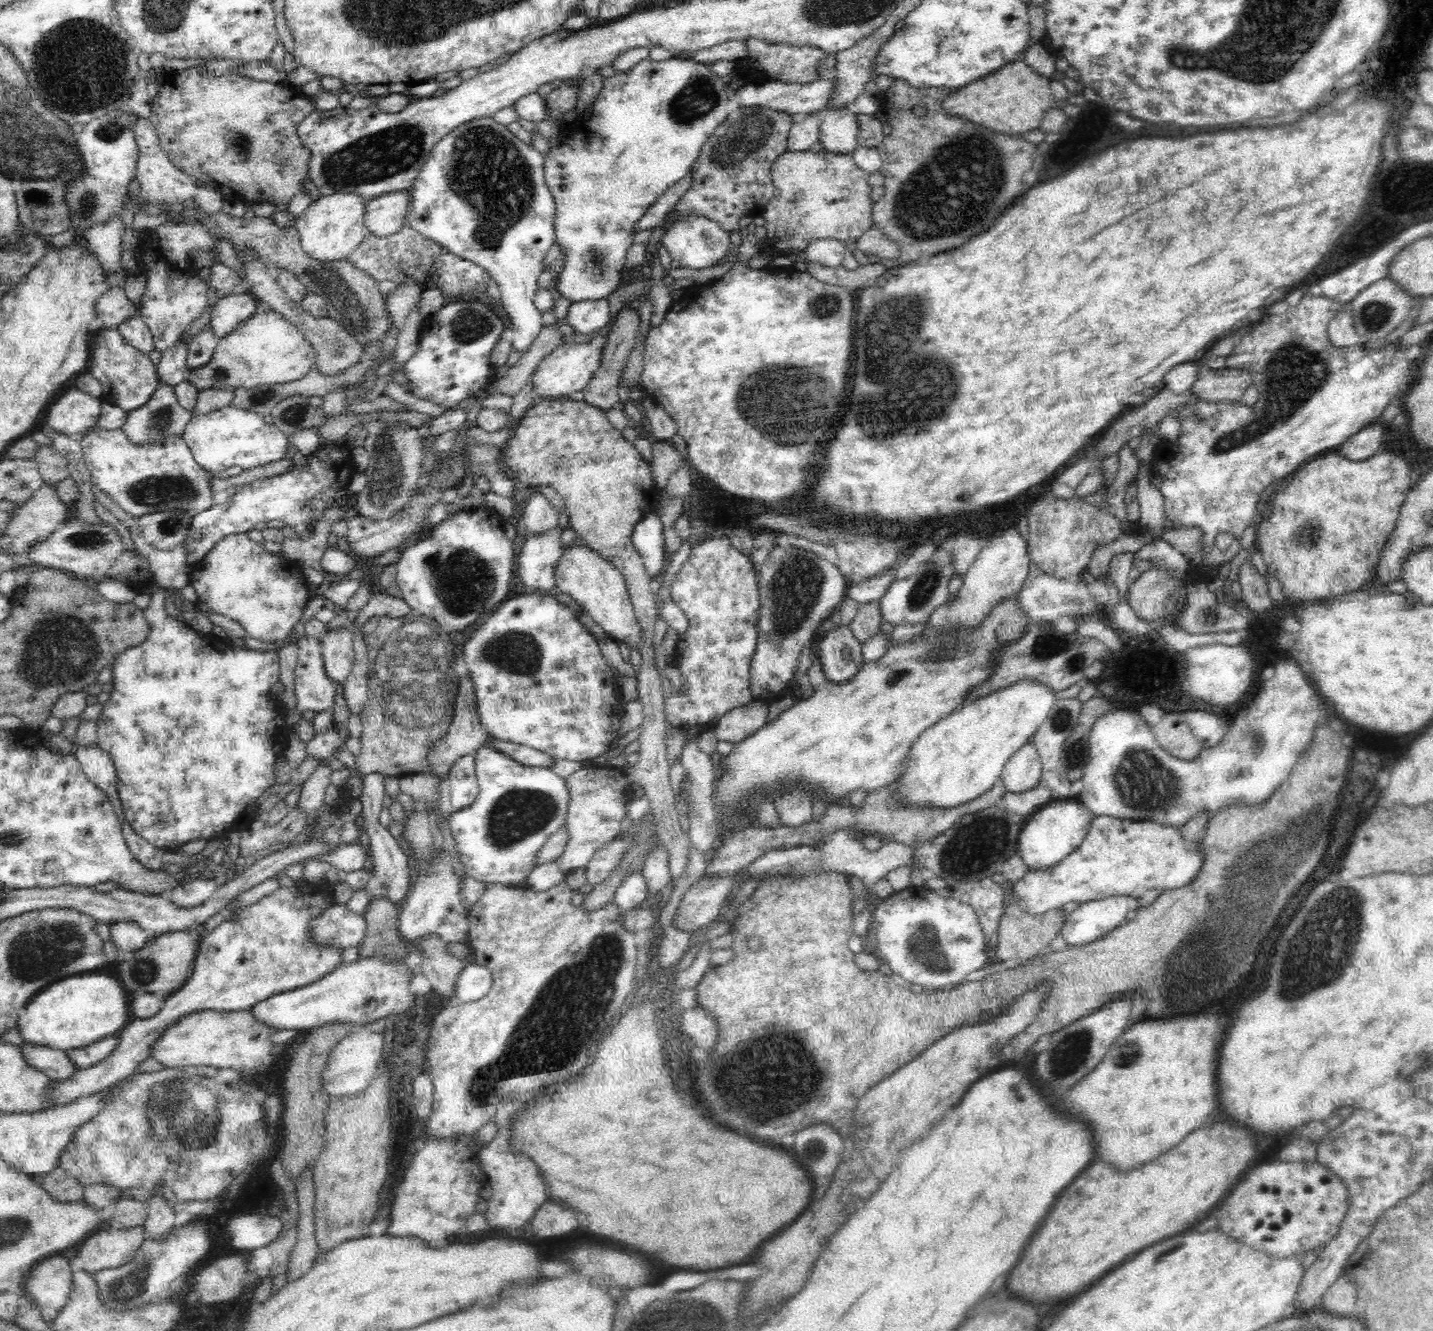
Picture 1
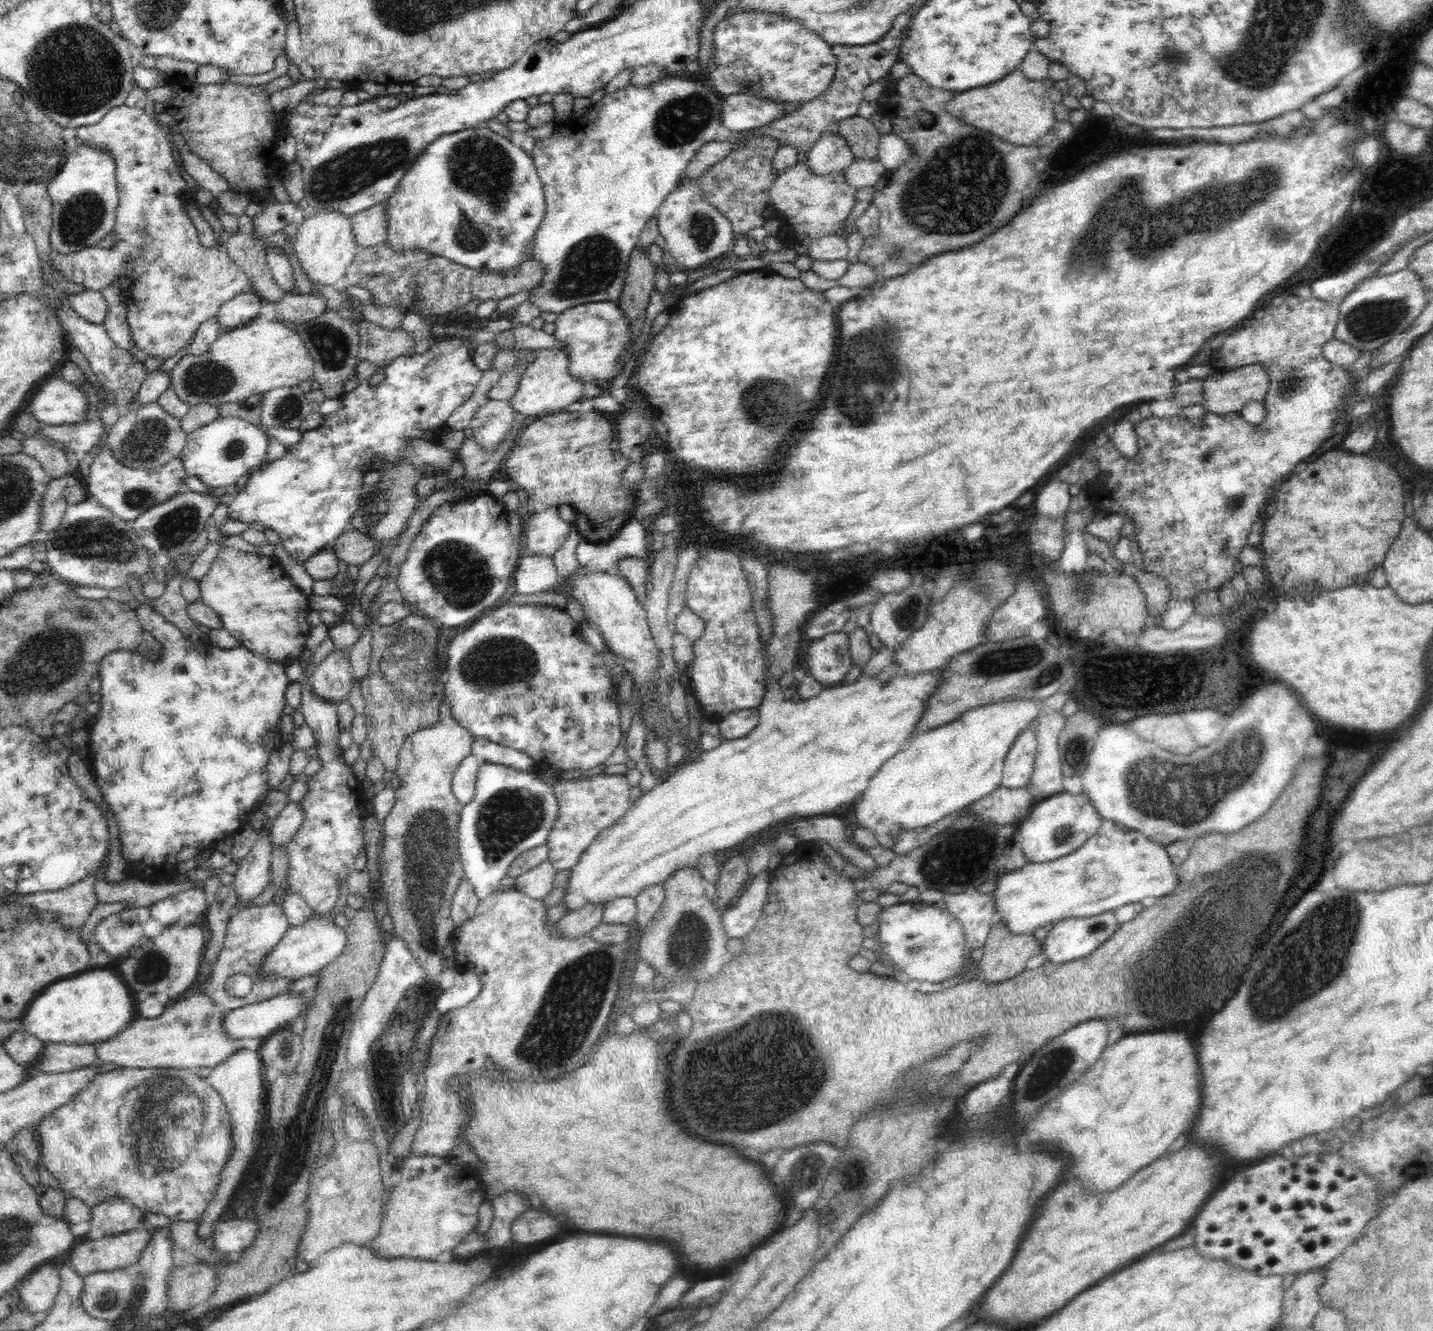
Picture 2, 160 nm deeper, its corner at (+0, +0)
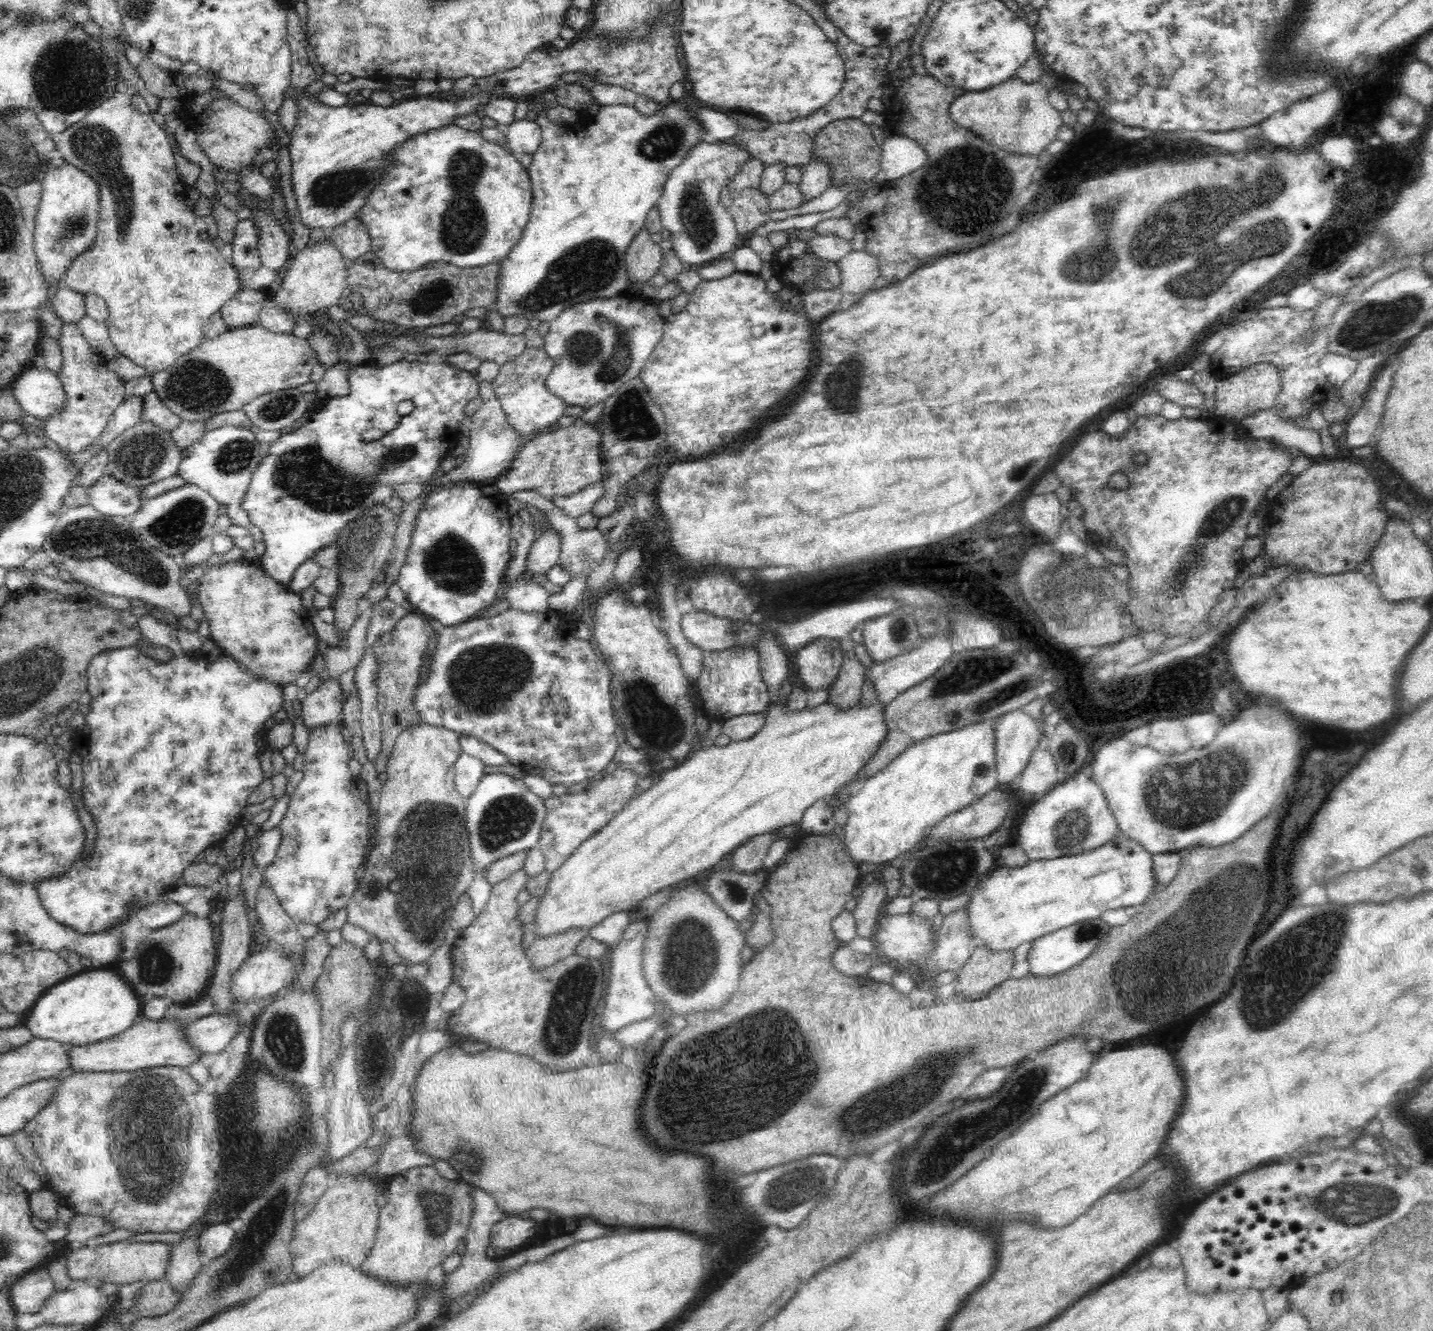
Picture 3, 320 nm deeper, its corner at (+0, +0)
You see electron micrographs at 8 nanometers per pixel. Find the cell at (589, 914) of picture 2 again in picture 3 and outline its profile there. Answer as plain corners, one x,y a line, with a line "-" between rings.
572,928
546,938
537,938
525,950
525,957
532,970
548,968
575,952
578,943
587,936
590,928

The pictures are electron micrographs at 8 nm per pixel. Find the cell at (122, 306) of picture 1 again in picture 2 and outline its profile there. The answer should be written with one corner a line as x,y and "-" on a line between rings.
86,289
80,293
68,295
67,304
80,318
92,324
102,325
108,310
106,299
98,290

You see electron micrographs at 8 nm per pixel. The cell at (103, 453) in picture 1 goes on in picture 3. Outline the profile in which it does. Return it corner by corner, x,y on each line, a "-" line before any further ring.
102,474
89,486
89,504
104,516
119,516
133,519
142,506
140,493
144,486
131,486

